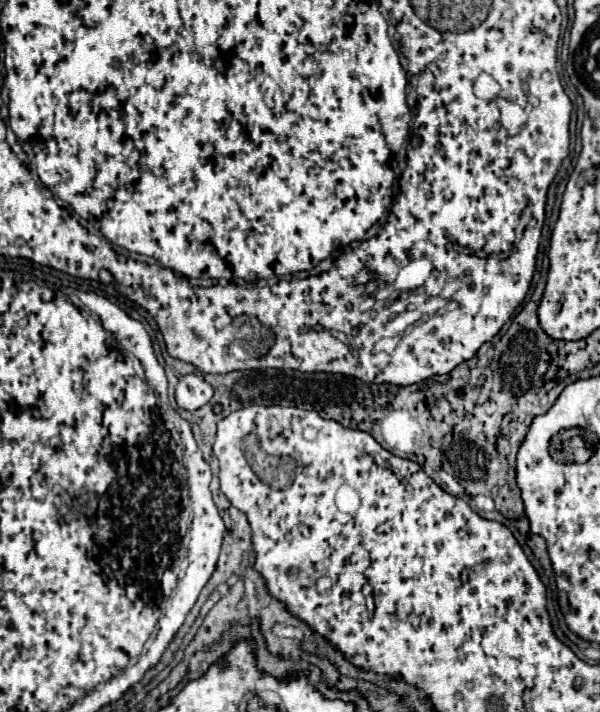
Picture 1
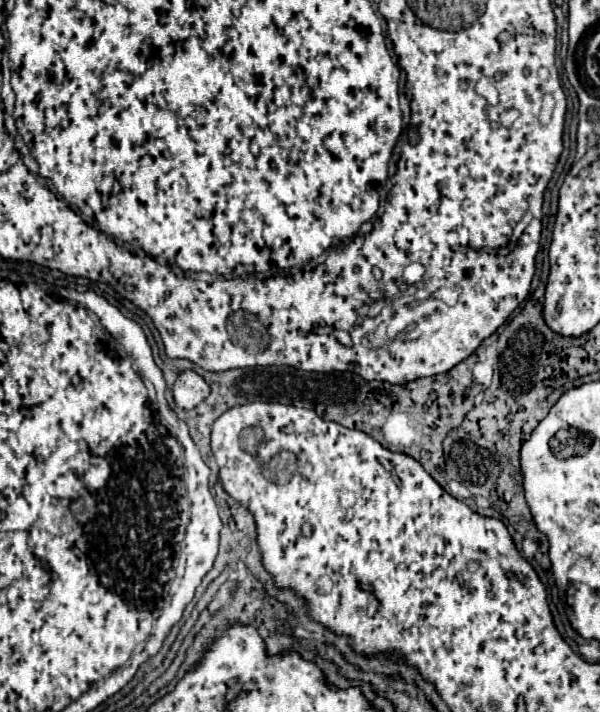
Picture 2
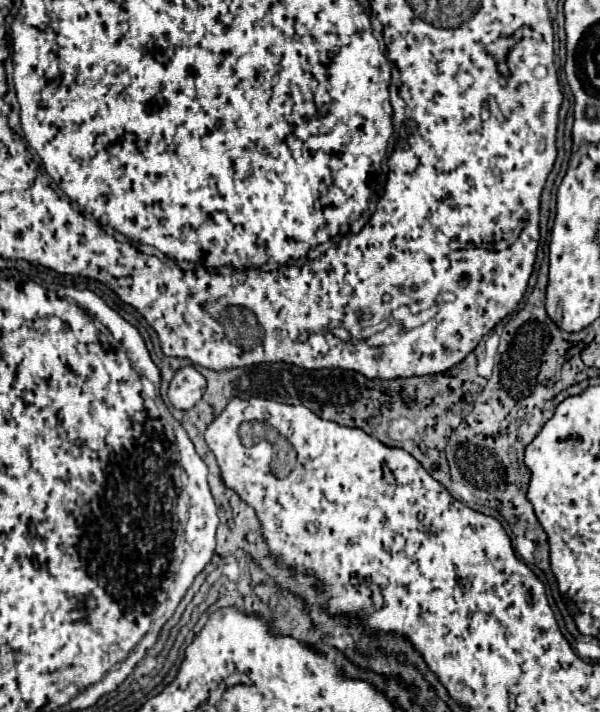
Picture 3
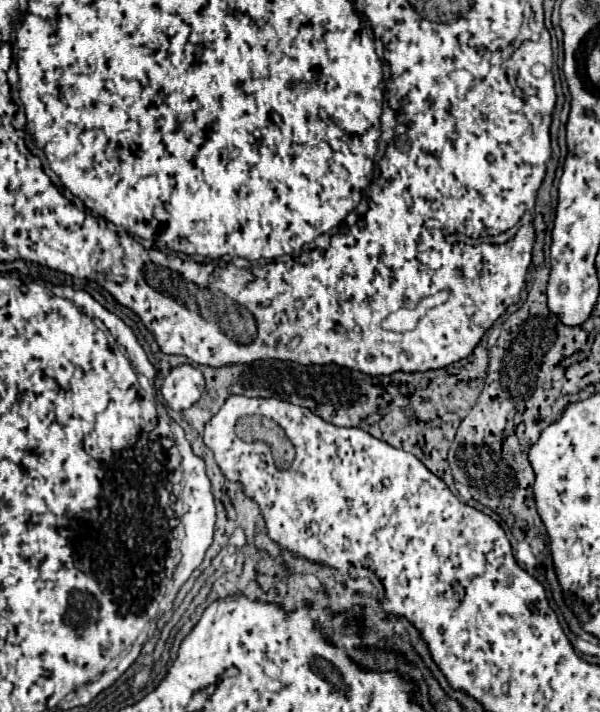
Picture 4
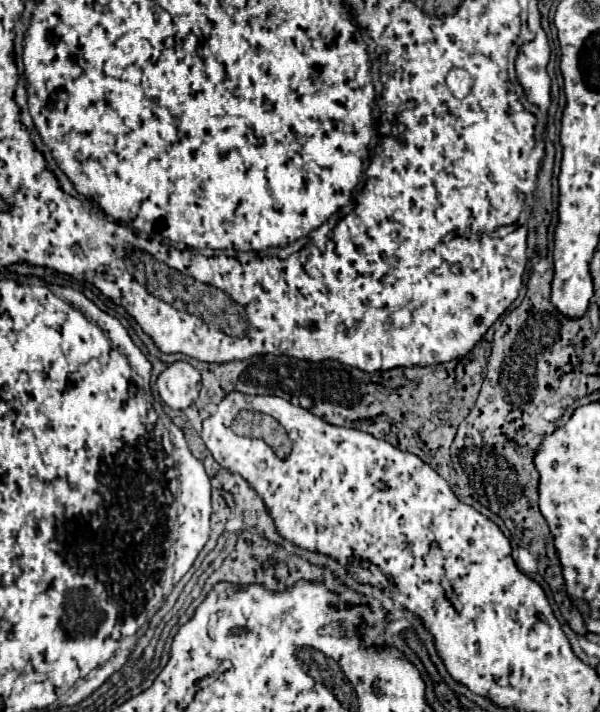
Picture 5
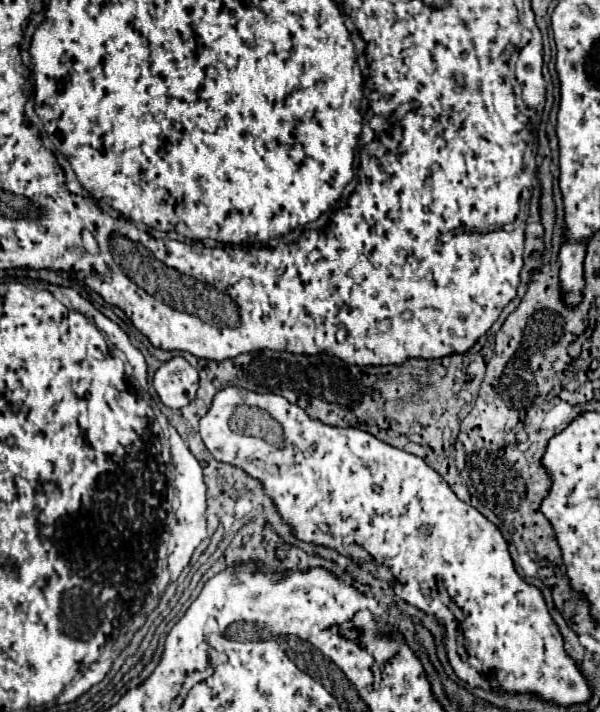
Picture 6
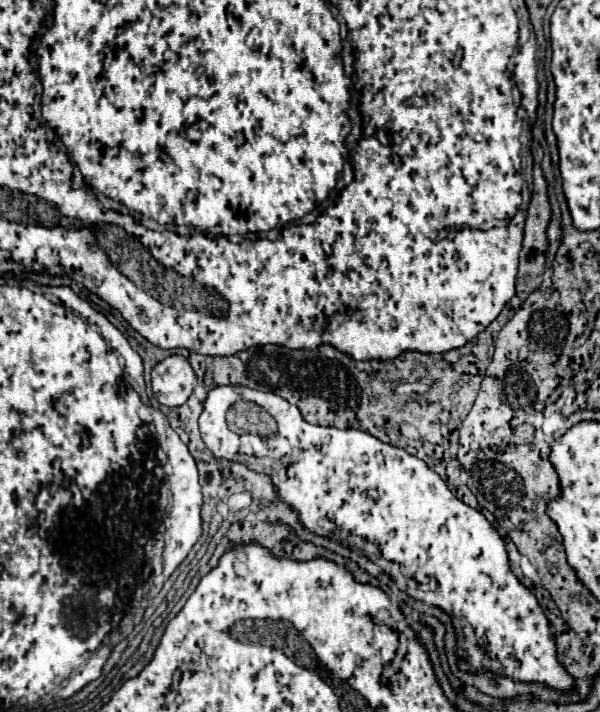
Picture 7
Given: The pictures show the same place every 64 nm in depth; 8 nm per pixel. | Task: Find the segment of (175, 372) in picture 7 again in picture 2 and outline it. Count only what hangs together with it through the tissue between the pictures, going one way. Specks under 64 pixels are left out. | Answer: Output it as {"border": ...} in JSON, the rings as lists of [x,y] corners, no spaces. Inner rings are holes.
{"border":[[[194,370],[182,372],[178,376],[178,380],[174,382],[174,388],[172,390],[174,390],[174,402],[176,402],[176,406],[178,408],[184,408],[184,410],[196,408],[210,394],[210,386]]]}

